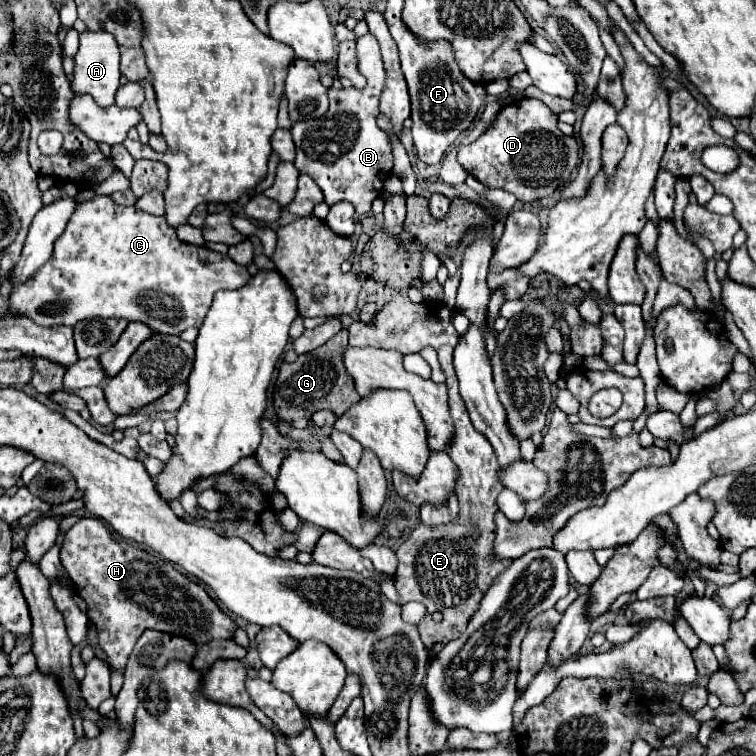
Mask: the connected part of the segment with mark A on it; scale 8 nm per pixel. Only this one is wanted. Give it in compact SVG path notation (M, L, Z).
M85 30L83 34L79 34L79 50L75 54L75 70L71 78L71 88L81 94L91 94L99 106L111 106L115 102L119 78L121 78L119 46L115 38L105 30L99 30L99 32Z

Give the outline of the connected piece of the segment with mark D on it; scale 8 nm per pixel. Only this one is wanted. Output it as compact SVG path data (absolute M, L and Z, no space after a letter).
M521 98L505 106L475 142L461 146L457 160L485 186L507 190L521 202L535 202L553 196L569 182L579 162L579 146L575 138L559 132L557 114L541 100Z

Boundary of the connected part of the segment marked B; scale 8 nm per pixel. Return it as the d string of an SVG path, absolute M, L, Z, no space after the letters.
M371 34L357 40L357 58L357 68L367 78L367 86L363 90L331 88L329 112L319 120L293 124L291 134L297 148L293 164L301 174L307 174L317 182L323 190L325 202L331 206L347 200L355 206L357 214L367 214L371 210L371 202L381 194L383 182L389 178L385 174L393 168L393 156L387 134L377 126L379 98L385 88L385 68L379 44Z

